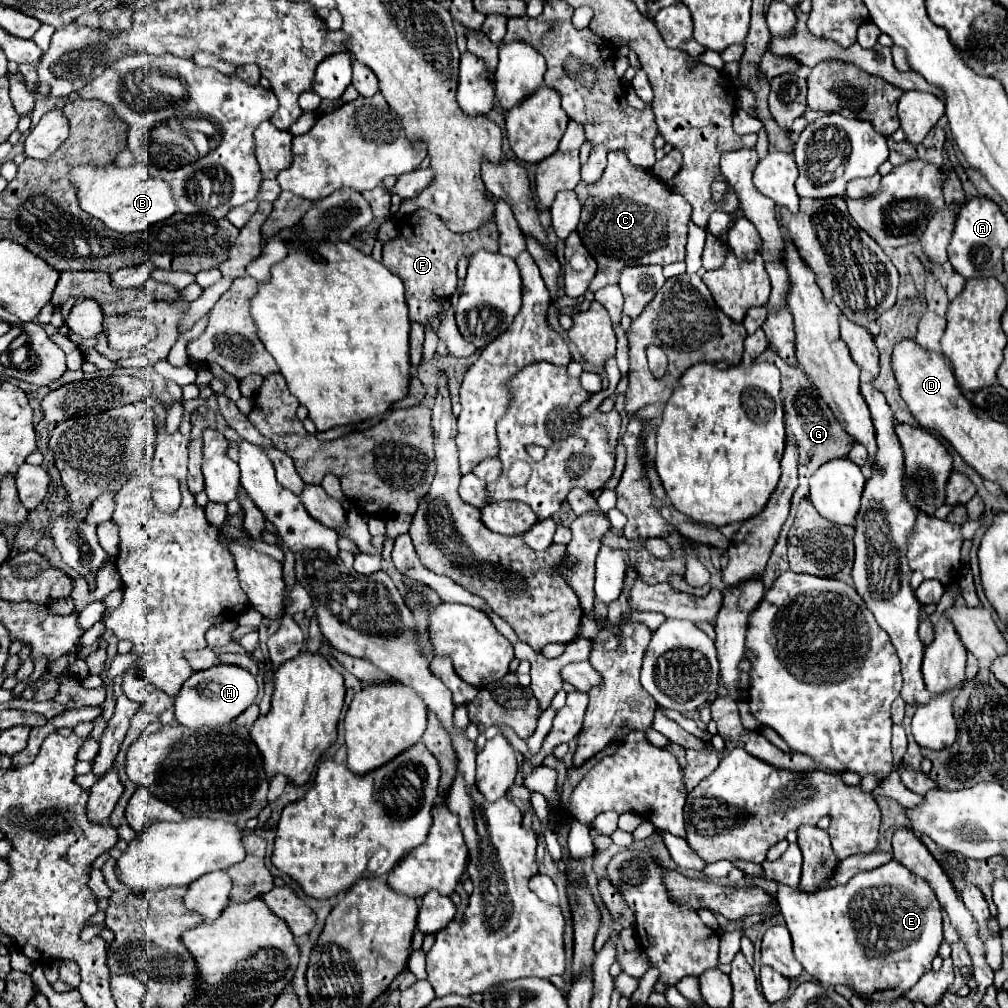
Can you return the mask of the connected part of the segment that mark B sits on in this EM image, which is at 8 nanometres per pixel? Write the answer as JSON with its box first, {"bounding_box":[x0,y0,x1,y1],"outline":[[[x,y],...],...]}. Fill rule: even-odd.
{"bounding_box":[71,164,177,234],"outline":[[[115,164],[105,168],[75,166],[71,170],[71,182],[77,186],[81,210],[101,220],[109,230],[121,234],[141,232],[177,212],[171,186],[159,178],[151,178],[143,164],[133,164],[129,168],[119,168]]]}

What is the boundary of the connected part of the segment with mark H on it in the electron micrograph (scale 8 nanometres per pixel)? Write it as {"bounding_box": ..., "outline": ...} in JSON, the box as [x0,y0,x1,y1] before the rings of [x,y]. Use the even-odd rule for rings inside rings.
{"bounding_box":[175,664,257,728],"outline":[[[217,664],[213,668],[193,672],[193,676],[189,676],[189,680],[183,684],[181,692],[175,698],[175,720],[187,728],[221,726],[249,708],[255,702],[255,696],[257,680],[251,672],[231,664]]]}

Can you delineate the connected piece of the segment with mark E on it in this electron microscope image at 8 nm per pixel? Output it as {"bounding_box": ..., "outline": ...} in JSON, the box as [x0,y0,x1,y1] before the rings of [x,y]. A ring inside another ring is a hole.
{"bounding_box":[777,860,943,1002],"outline":[[[891,860],[879,868],[859,872],[845,886],[821,888],[811,894],[779,884],[777,904],[793,940],[793,952],[805,972],[821,986],[849,986],[869,1002],[901,998],[931,970],[931,962],[943,942],[941,906],[923,878],[913,876],[903,864]]]}

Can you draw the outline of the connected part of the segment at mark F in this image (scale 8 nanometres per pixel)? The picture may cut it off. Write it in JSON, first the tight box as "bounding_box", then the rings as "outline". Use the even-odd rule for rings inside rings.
{"bounding_box":[383,210,497,330],"outline":[[[415,210],[409,216],[395,220],[399,236],[383,244],[383,264],[397,274],[405,284],[405,298],[409,304],[409,320],[437,330],[439,312],[451,304],[451,298],[457,290],[457,262],[463,256],[487,248],[497,250],[497,226],[493,222],[481,224],[473,232],[455,234],[451,232],[437,214],[429,210]]]}

